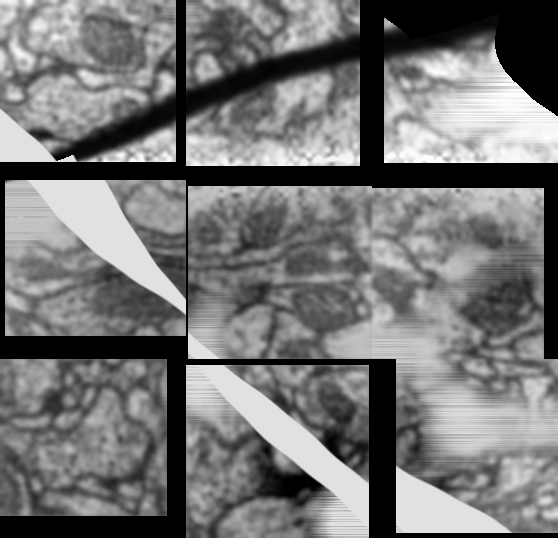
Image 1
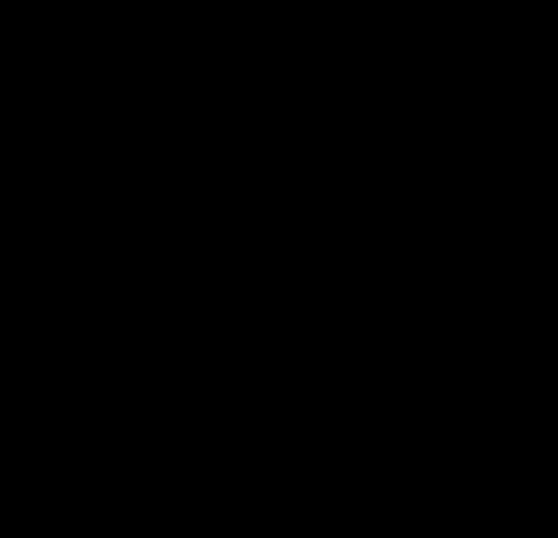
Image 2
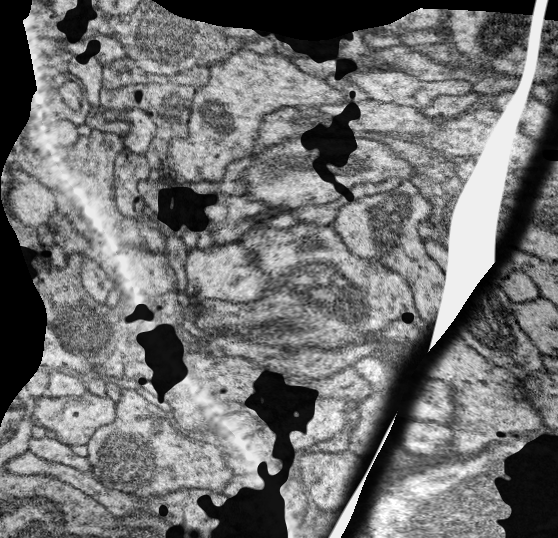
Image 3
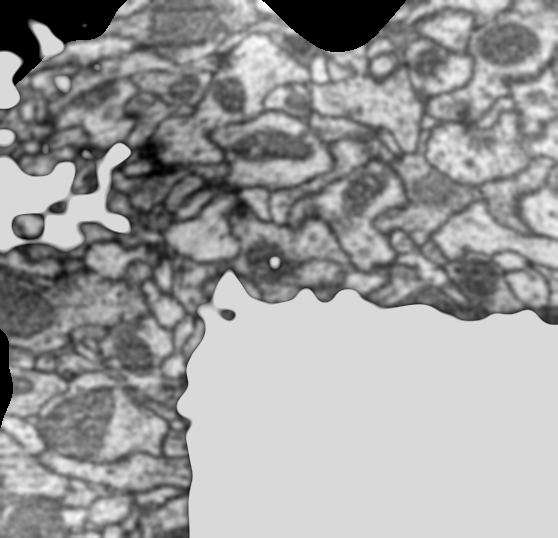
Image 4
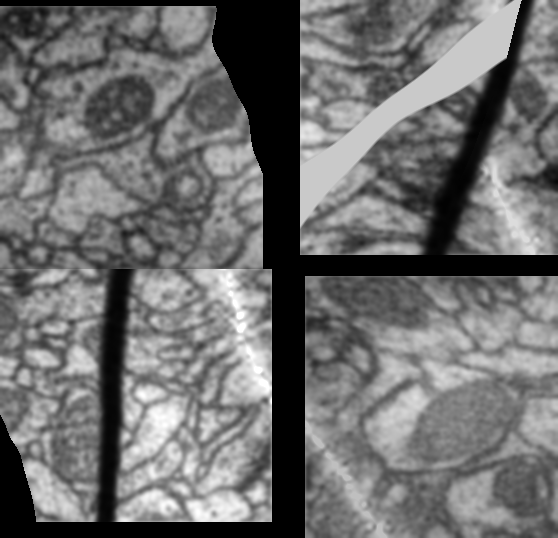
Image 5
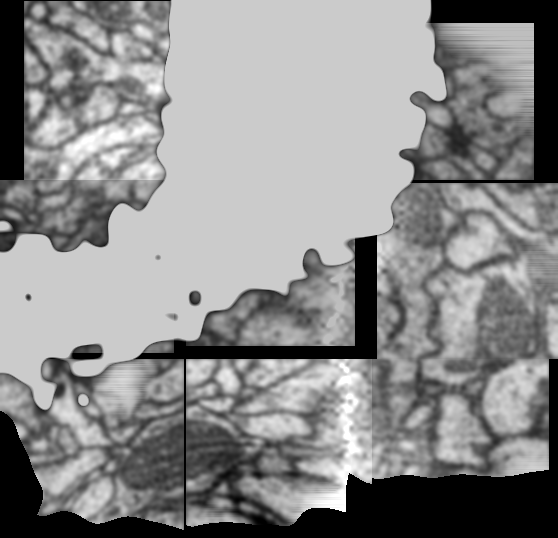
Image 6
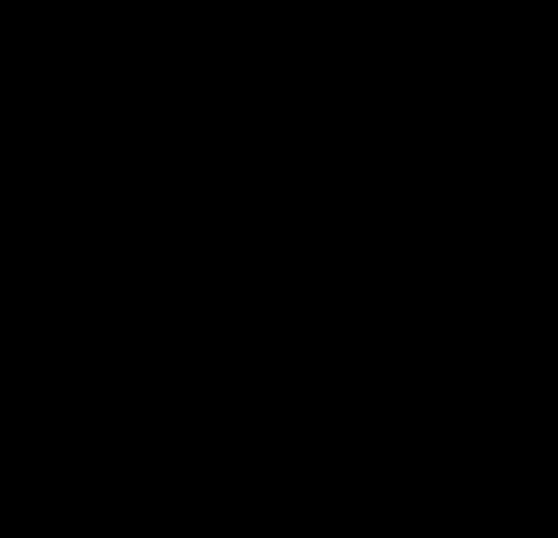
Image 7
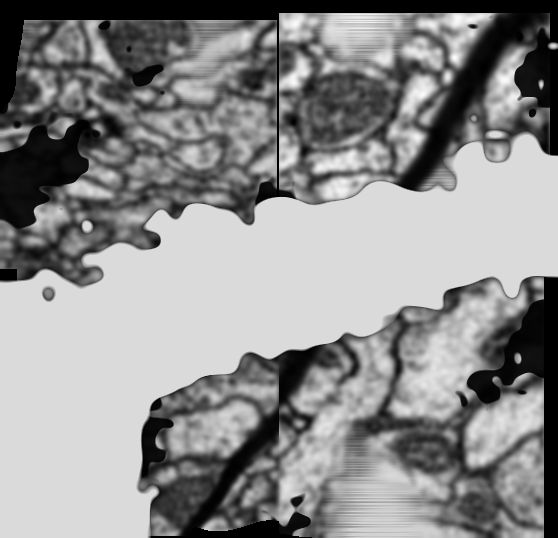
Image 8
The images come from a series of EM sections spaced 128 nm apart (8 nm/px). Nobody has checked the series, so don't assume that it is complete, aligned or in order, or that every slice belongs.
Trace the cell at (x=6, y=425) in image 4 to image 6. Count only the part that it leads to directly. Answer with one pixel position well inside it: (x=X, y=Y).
(x=60, y=400)

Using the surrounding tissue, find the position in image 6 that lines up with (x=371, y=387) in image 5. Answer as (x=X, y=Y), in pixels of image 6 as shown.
(x=410, y=325)

